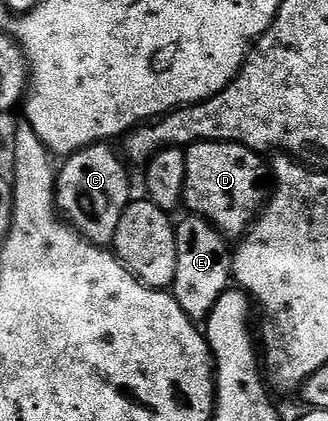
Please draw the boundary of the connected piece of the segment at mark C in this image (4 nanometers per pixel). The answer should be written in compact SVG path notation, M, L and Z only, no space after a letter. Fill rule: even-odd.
M104 142L80 149L63 162L66 164L56 175L56 202L62 218L88 241L104 248L113 244L120 217L124 217L124 209L132 201L127 164L110 147L109 142Z

